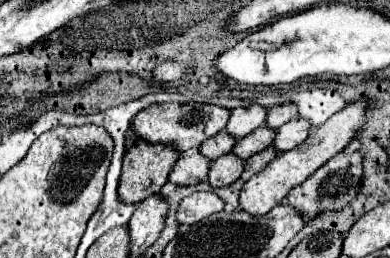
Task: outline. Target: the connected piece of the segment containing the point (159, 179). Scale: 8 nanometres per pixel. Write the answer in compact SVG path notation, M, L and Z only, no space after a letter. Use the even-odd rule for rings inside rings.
M136 140L124 156L118 198L126 204L140 204L144 198L156 194L166 184L176 160L178 154L174 148Z

